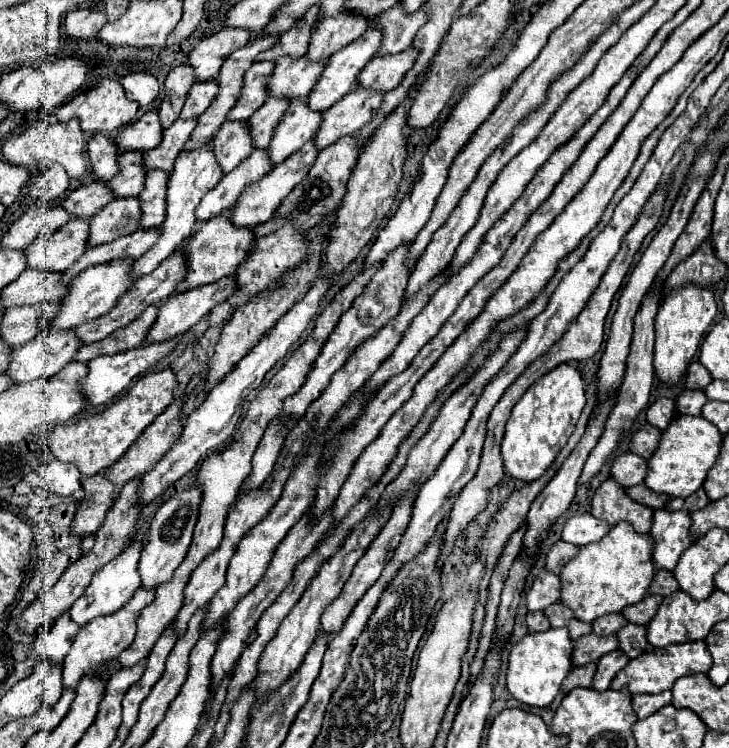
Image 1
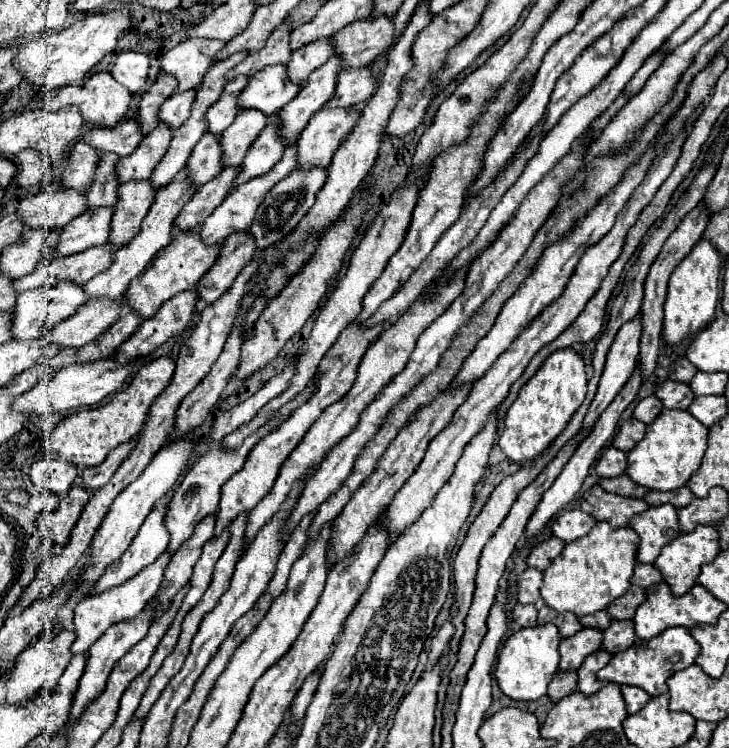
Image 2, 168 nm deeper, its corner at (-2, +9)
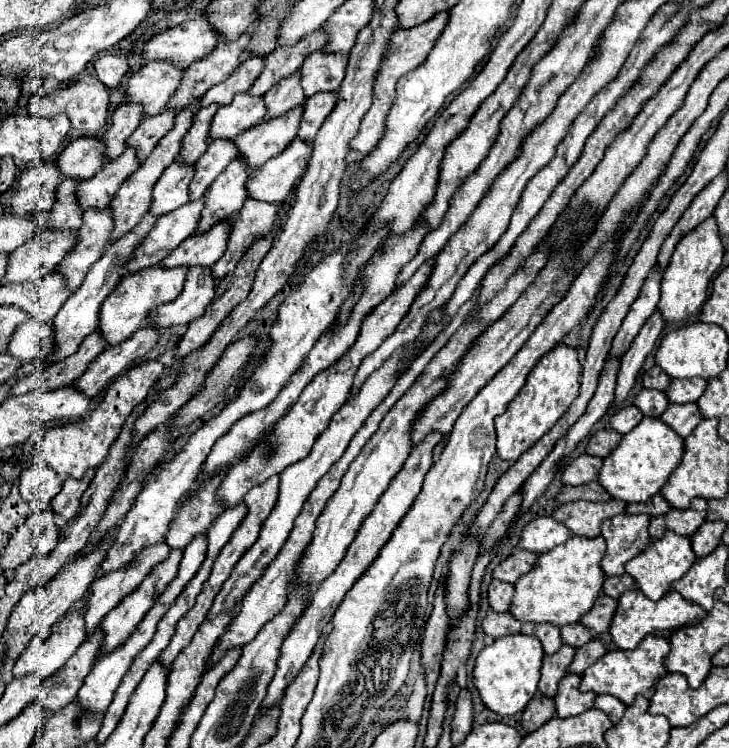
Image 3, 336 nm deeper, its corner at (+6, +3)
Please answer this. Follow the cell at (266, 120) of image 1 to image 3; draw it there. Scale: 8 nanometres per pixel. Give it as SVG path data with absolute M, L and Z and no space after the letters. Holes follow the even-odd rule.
M215 140L215 144L209 144L207 152L193 164L193 180L189 184L189 200L201 200L205 190L211 186L211 182L227 168L227 164L235 156L235 144L227 140Z

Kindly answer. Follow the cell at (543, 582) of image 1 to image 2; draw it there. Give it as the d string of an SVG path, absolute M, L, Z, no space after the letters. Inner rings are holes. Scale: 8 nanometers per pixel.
M527 568L517 580L517 600L521 604L539 604L541 586L543 586L543 572L537 568Z

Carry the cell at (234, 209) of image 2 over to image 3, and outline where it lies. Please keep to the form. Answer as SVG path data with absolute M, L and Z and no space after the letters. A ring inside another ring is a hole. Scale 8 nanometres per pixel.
M227 222L215 224L215 228L211 228L203 236L195 236L195 234L189 236L159 266L163 268L177 268L177 266L211 268L211 264L215 264L215 260L223 256L225 246L227 246Z

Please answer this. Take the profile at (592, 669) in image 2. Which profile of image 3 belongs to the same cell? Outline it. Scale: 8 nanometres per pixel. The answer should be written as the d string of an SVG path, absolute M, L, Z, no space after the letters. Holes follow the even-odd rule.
M567 674L563 676L563 680L559 682L559 690L555 694L555 716L557 718L569 718L569 716L577 716L585 710L591 708L591 704L595 702L595 694L593 692L579 692L579 680L581 676L577 674Z

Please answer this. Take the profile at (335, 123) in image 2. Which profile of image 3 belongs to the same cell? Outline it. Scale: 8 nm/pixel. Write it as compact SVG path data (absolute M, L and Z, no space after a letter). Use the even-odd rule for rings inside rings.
M293 140L285 152L267 160L261 168L257 168L247 180L247 196L261 202L281 204L295 180L299 180L307 168L313 148L303 144L303 140Z

